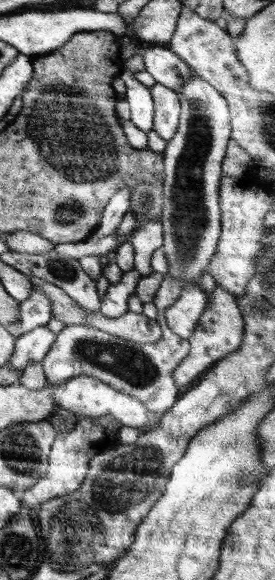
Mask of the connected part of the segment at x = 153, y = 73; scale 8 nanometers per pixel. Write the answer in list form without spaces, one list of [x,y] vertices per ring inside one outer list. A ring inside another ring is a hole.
[[[153,44],[143,53],[143,59],[146,70],[134,74],[136,80],[147,88],[159,82],[179,92],[196,75],[183,59],[166,47],[166,44]]]

